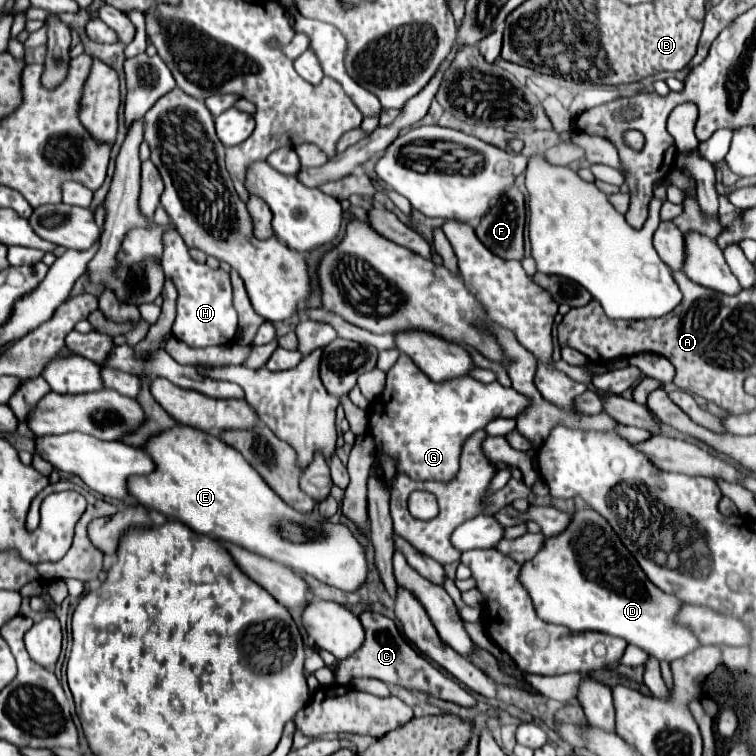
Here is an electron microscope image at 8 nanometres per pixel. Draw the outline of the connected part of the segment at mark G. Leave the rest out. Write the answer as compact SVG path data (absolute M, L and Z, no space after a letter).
M400 354L398 362L390 368L390 372L386 374L386 388L382 392L382 400L376 400L374 402L374 424L372 424L372 406L368 408L368 414L370 414L370 434L372 434L372 428L374 428L374 446L376 446L376 452L384 452L386 456L394 458L396 460L396 472L398 474L406 474L408 478L412 480L422 480L422 482L442 482L442 484L448 484L460 470L460 454L462 454L462 446L464 442L476 432L476 430L484 430L488 422L492 422L494 418L516 418L524 408L528 406L528 398L518 394L514 388L504 388L500 386L498 382L492 382L492 384L484 384L484 382L478 382L478 380L450 380L450 384L434 384L406 354Z

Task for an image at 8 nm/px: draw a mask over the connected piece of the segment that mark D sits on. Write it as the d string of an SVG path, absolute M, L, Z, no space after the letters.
M594 510L576 512L562 536L546 540L546 548L522 566L520 580L526 584L534 608L544 622L618 636L666 662L684 658L700 648L696 634L676 620L684 602L654 586L634 556L630 570L630 552Z

